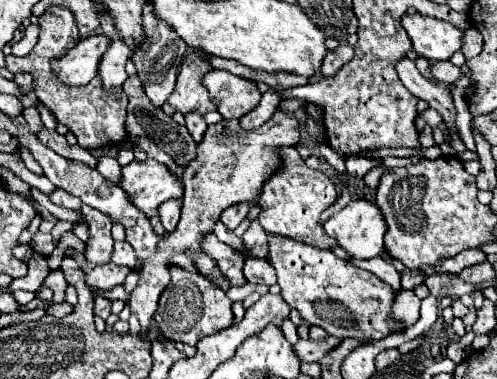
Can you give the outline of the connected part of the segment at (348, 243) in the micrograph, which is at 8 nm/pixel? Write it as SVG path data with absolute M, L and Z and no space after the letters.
M350 201L340 213L324 223L326 235L334 237L354 259L370 259L384 251L384 233L388 225L382 211L366 201Z

